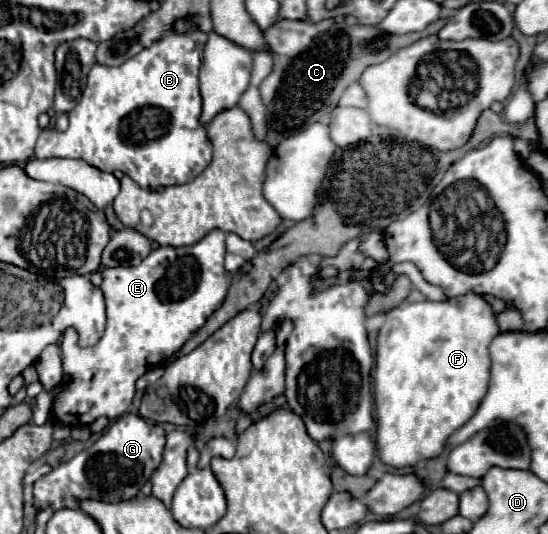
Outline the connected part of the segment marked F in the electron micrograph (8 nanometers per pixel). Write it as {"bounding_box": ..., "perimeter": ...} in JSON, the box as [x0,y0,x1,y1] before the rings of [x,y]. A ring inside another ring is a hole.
{"bounding_box":[373,293,501,467],"perimeter":[[[465,293],[445,301],[401,303],[385,313],[385,323],[377,335],[373,377],[377,449],[385,465],[407,467],[421,459],[437,457],[447,437],[473,417],[489,383],[489,343],[499,333],[501,329],[491,305],[477,293]]]}

